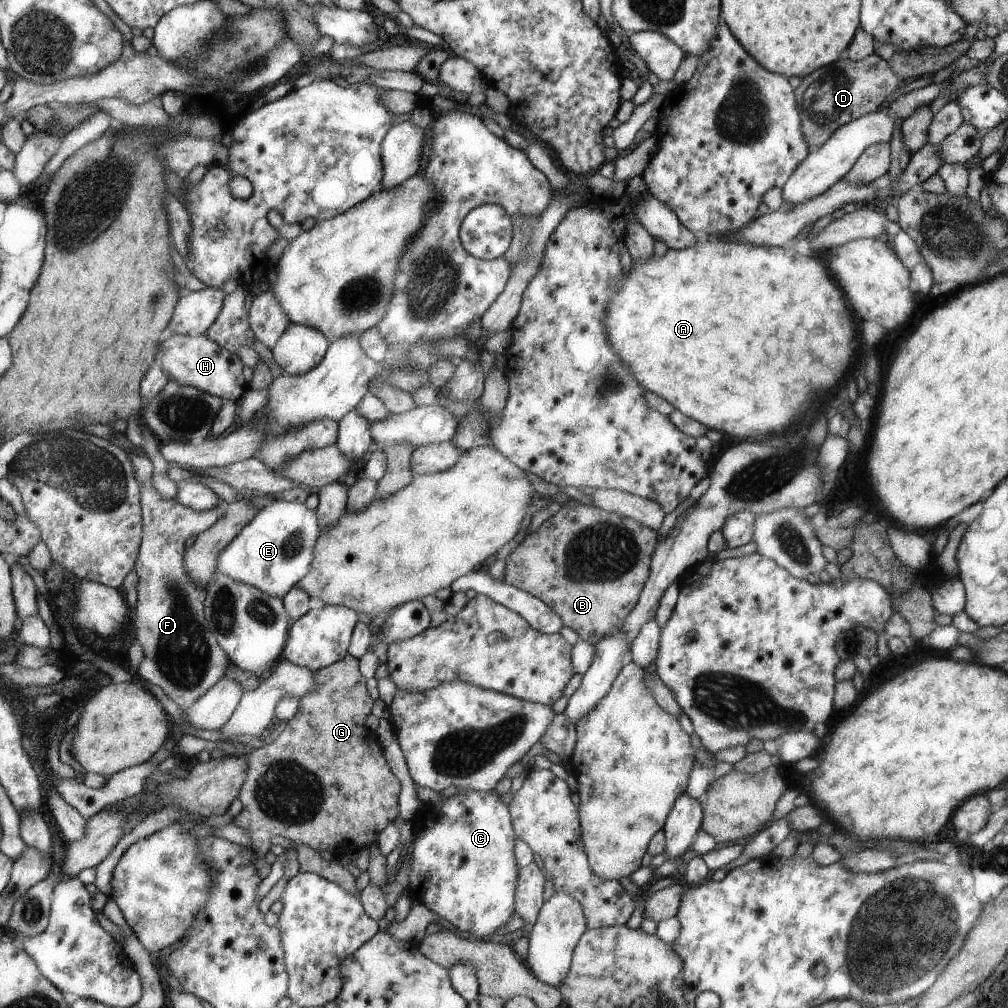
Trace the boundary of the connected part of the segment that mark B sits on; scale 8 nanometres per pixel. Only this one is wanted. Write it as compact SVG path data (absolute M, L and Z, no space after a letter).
M570 499L562 504L562 508L560 508L556 514L552 515L548 520L545 520L536 532L529 534L527 538L520 543L518 548L516 548L516 550L514 549L514 552L511 552L512 554L506 558L504 580L506 580L508 584L516 586L519 590L524 590L524 592L528 592L528 594L532 594L532 596L536 596L536 598L542 600L544 604L552 608L552 610L560 616L562 626L571 628L580 635L582 641L594 645L598 640L602 640L602 638L614 634L614 632L618 631L618 628L623 627L625 620L633 613L634 608L637 607L638 600L645 589L645 585L649 581L649 575L652 571L650 558L653 558L652 552L654 552L654 548L656 548L656 544L658 544L656 540L658 540L658 536L656 536L655 530L646 528L644 524L640 524L633 518L620 516L620 514L602 510L594 505L586 505L574 499Z

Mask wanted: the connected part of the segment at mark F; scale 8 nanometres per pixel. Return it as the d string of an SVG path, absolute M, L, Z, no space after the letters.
M133 452L129 456L133 458L138 484L141 484L141 511L144 513L144 542L140 546L134 567L139 576L137 605L133 610L131 624L133 639L142 646L145 654L144 660L139 665L138 674L144 681L160 686L170 700L176 702L181 709L186 709L226 675L230 668L230 660L218 644L216 634L205 616L207 590L193 581L193 577L189 575L189 569L185 567L184 542L192 534L200 535L201 532L216 524L222 516L226 516L230 504L220 500L214 508L198 511L178 502L176 497L162 498L151 483L152 461L146 454Z

